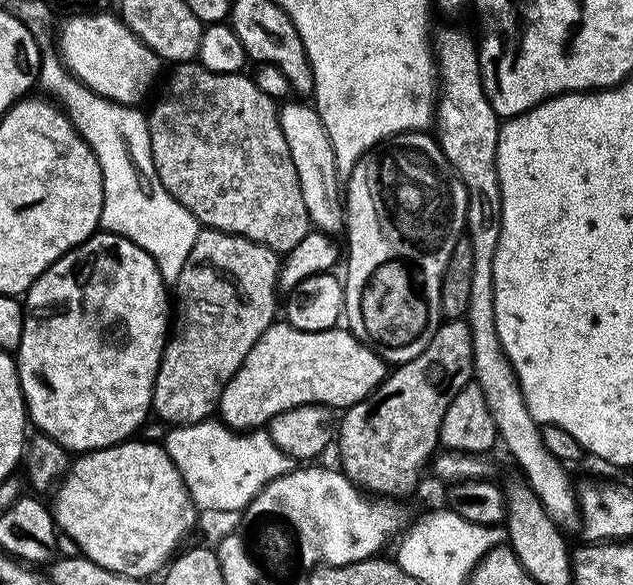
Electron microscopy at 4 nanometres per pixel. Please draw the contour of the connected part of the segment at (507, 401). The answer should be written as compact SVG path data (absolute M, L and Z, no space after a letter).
M446 28L439 36L435 35L432 47L436 53L438 75L440 77L440 91L436 97L436 139L442 148L442 153L448 158L448 162L458 173L458 177L464 182L468 190L468 214L466 215L466 232L472 246L474 255L474 269L472 270L472 306L468 306L466 320L472 330L472 350L474 351L474 380L484 390L488 398L488 408L492 410L492 418L498 427L498 435L501 443L518 459L520 467L526 471L525 481L545 506L545 512L552 522L561 528L574 520L577 521L580 509L577 495L572 492L572 482L567 467L545 448L542 438L543 425L534 421L532 414L526 405L526 399L522 393L522 387L518 384L518 376L514 373L514 367L510 365L510 359L502 349L500 334L496 330L496 282L494 281L494 259L496 258L496 246L500 246L500 230L502 229L502 195L500 194L500 178L496 166L496 154L498 153L498 134L500 121L498 115L492 110L492 106L486 97L484 82L482 81L482 57L477 43L474 44L458 28Z

